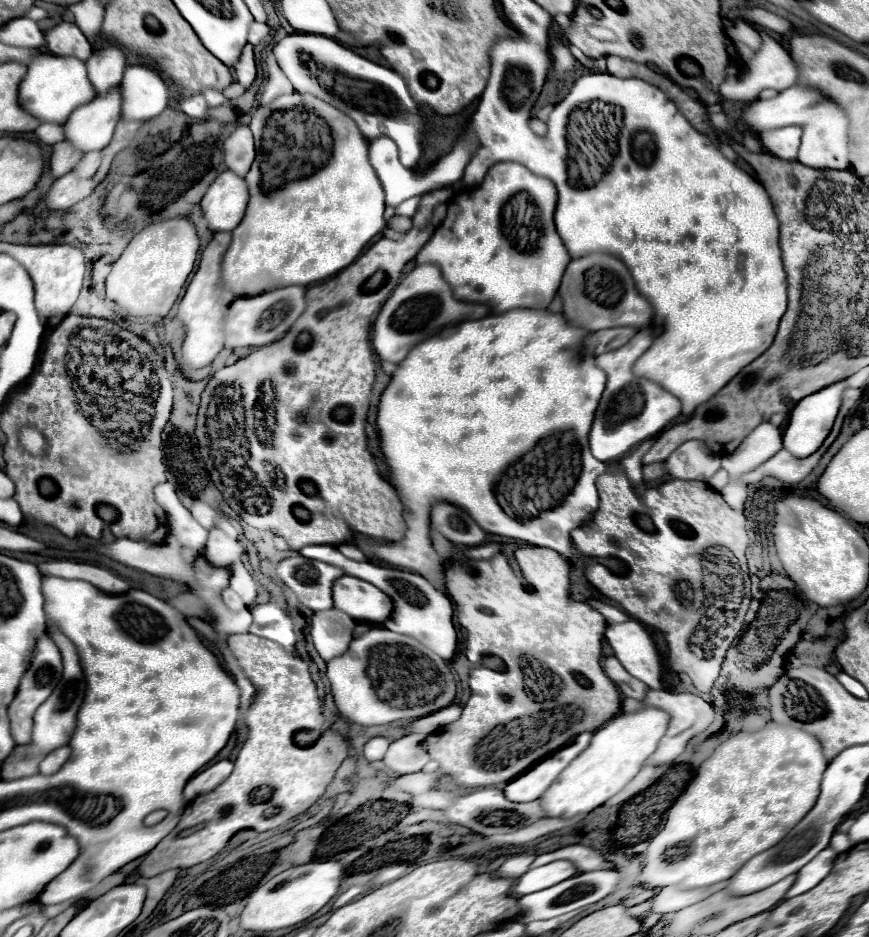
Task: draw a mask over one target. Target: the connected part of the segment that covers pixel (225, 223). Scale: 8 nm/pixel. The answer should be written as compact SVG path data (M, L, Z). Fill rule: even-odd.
M222 172L204 194L200 206L210 232L232 232L246 210L248 188L244 178L234 172Z

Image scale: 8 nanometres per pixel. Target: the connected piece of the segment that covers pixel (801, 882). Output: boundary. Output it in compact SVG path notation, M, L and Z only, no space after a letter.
M824 848L812 862L808 862L800 872L798 872L798 878L794 882L794 886L786 892L784 898L794 898L794 896L800 896L808 890L812 890L814 886L818 886L832 870L834 866L834 860L836 860L838 852L834 848Z

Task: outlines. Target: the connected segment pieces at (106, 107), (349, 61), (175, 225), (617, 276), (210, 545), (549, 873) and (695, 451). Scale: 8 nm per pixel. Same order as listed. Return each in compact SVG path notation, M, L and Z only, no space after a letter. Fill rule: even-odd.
M114 88L112 92L98 96L90 100L88 104L76 108L76 112L68 116L68 120L64 122L64 140L70 142L82 154L102 150L110 144L110 138L112 138L112 132L118 120L120 120L120 88Z
M290 34L286 38L282 38L276 46L274 46L274 56L278 60L278 66L282 68L282 72L286 74L286 78L292 82L294 90L300 94L312 94L316 98L322 98L324 102L332 104L334 108L342 110L346 116L350 116L356 126L360 128L360 132L364 134L366 140L374 140L380 136L388 136L396 142L398 152L400 152L400 162L408 168L416 166L416 162L422 156L422 130L424 130L424 122L420 116L420 110L416 106L416 102L412 100L406 82L402 80L400 74L396 74L390 68L384 68L380 64L374 64L362 56L358 56L356 52L352 52L350 48L346 48L344 44L336 42L334 38L326 38L326 36L308 36L308 34ZM300 52L306 52L310 56L314 56L316 60L324 62L326 66L332 66L334 70L338 70L338 74L344 74L348 78L356 78L358 84L352 88L352 102L342 100L340 96L334 96L330 92L326 92L324 88L318 86L318 82L314 82L308 74L308 70L300 64L296 64L296 56L300 56Z
M186 218L148 224L138 232L122 256L114 262L106 278L106 298L124 308L130 316L164 318L178 300L184 282L188 280L198 252L198 236L194 224Z
M592 254L580 260L572 260L564 272L558 294L564 302L566 320L588 332L618 326L632 326L640 330L652 320L652 306L634 290L634 282L628 268L612 256Z
M210 530L204 556L216 568L228 568L242 554L242 546L238 540L232 540L222 530Z
M558 860L554 864L546 864L546 866L540 866L540 868L532 868L528 870L522 878L516 880L516 884L512 886L512 894L516 898L524 896L524 894L532 894L532 892L538 892L538 890L544 890L544 888L550 888L562 880L568 880L576 876L576 868L574 864L566 862L566 860Z
M690 440L690 442L684 442L680 448L676 448L670 458L664 462L666 466L666 474L670 478L678 478L678 480L710 480L718 470L720 470L720 456L710 452L708 446L700 440Z

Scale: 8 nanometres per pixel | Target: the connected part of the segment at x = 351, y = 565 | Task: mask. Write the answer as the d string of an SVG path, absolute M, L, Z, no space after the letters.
M306 546L300 550L300 554L310 560L320 560L320 562L328 562L332 566L338 566L338 568L342 568L344 574L362 578L362 580L374 584L376 588L380 588L394 602L392 616L388 622L384 622L384 628L398 632L398 634L412 636L418 642L422 642L426 648L436 652L440 658L452 660L452 656L456 652L456 630L452 624L452 614L454 614L452 602L444 592L434 588L428 580L422 580L422 576L414 576L406 570L392 570L392 568L384 568L384 566L378 566L372 562L350 560L350 558L342 556L340 550L334 546Z

